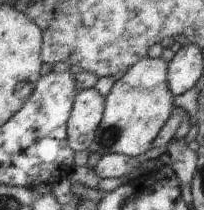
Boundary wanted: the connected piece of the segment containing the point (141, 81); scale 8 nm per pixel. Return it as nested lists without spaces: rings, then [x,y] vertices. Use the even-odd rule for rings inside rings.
[[[146,56],[114,80],[104,97],[104,110],[89,144],[90,152],[96,152],[100,156],[110,153],[138,156],[151,148],[152,140],[174,108],[174,96],[166,82],[166,69],[167,63],[160,57],[153,59]]]

